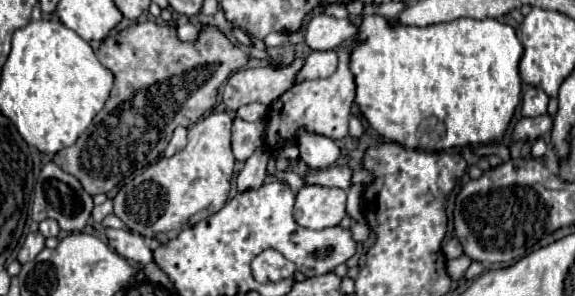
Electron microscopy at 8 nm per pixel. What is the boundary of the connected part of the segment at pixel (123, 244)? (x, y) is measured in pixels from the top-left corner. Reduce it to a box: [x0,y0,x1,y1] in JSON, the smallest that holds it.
[107,229,153,265]

